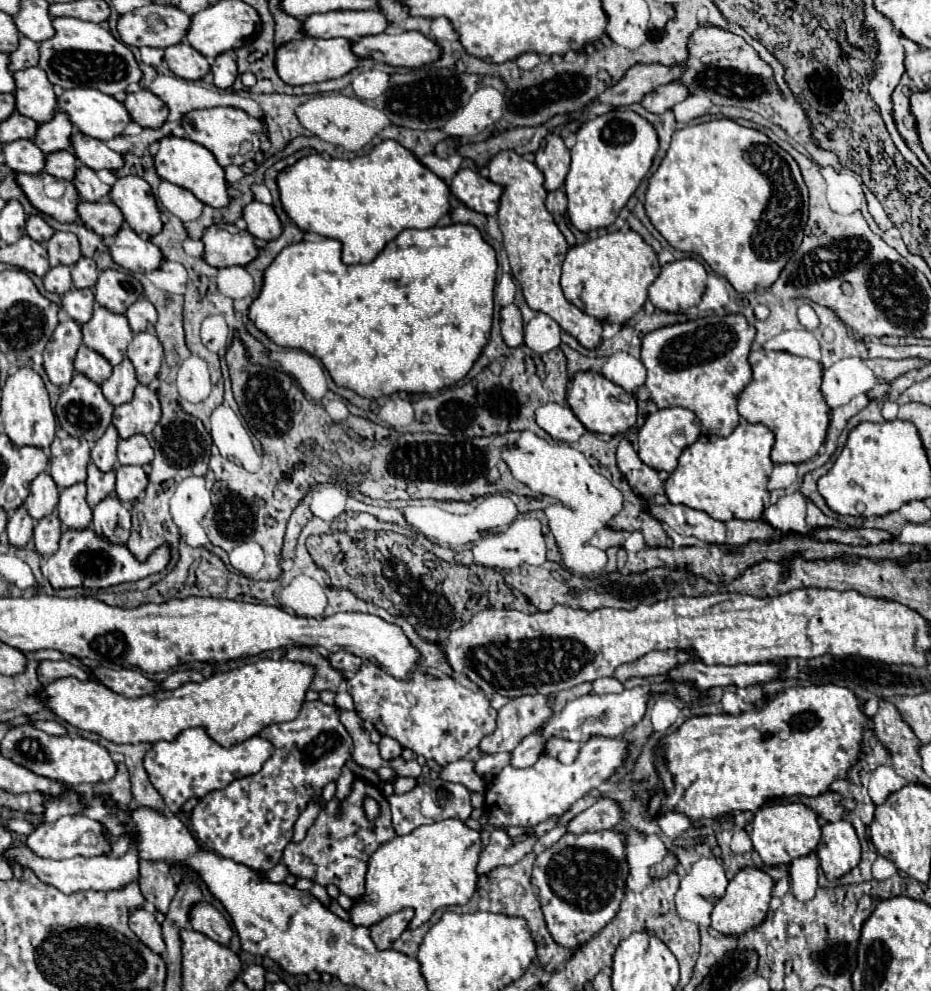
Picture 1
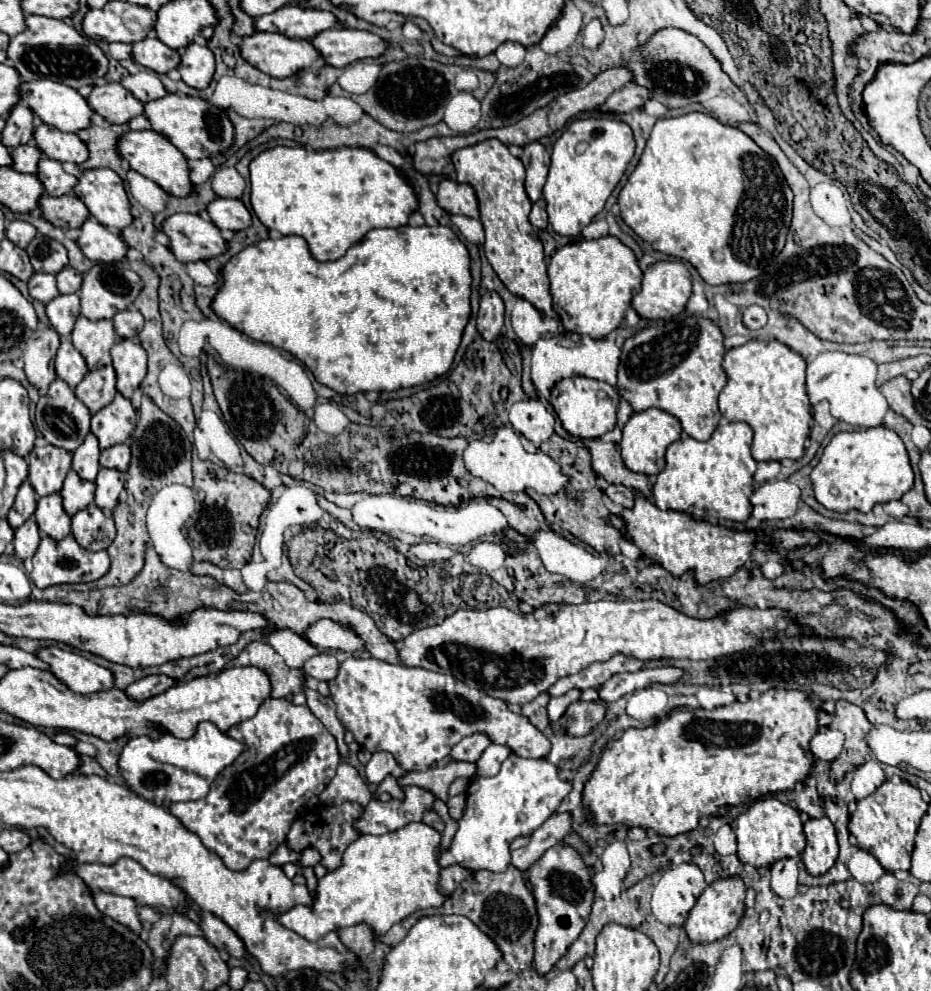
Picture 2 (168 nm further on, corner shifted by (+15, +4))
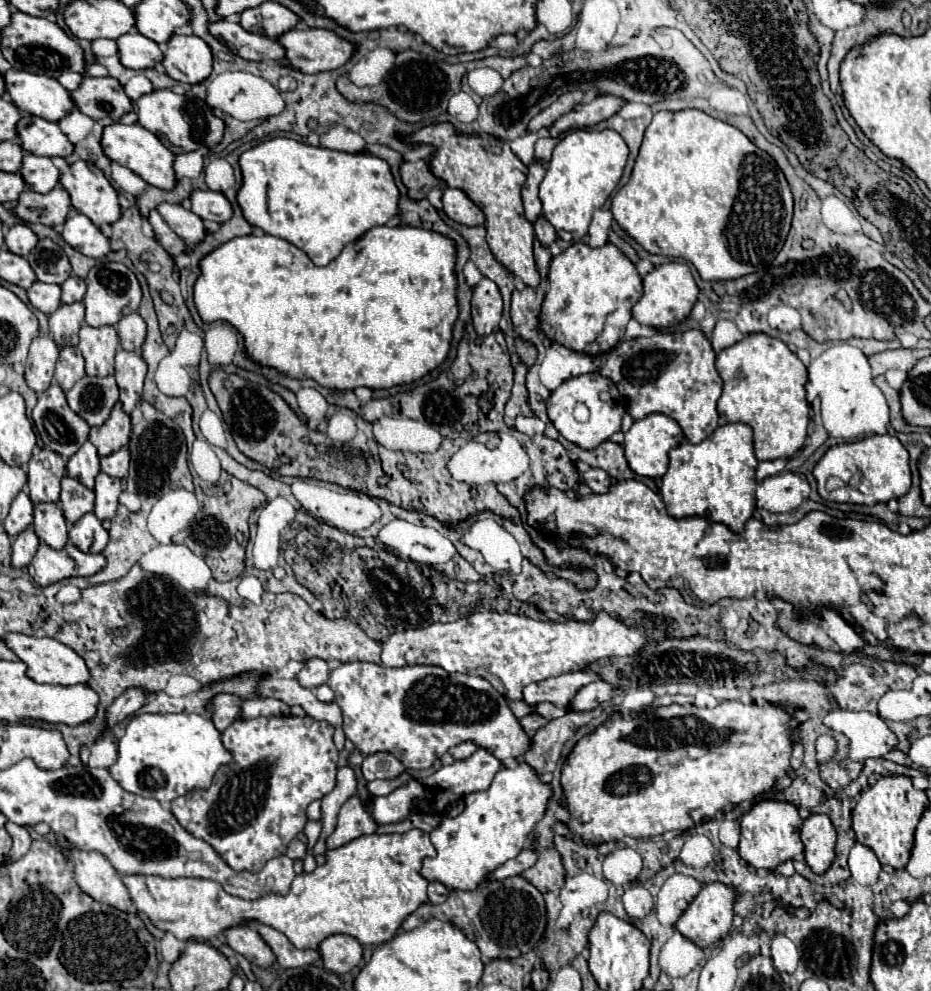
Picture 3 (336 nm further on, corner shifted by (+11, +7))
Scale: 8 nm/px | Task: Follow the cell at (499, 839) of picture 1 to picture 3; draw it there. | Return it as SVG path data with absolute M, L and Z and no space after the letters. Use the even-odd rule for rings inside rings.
M434 881L434 883L430 883L428 885L428 897L430 897L430 903L434 903L434 905L438 905L438 903L444 903L446 899L448 899L448 895L450 895L450 887L446 887L444 883L440 883L440 881Z

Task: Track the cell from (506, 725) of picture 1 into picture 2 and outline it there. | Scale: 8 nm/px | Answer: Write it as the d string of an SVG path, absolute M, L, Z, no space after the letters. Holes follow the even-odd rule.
M474 734L474 736L466 736L462 738L450 752L450 758L456 762L476 762L480 758L480 754L484 752L486 746L490 746L492 742L488 740L488 736L484 734Z

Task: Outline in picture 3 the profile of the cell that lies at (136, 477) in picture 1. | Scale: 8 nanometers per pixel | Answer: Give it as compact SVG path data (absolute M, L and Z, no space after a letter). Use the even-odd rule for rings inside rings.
M98 473L94 493L96 493L96 505L94 505L96 517L100 521L112 519L118 507L118 497L122 493L122 481L106 473Z

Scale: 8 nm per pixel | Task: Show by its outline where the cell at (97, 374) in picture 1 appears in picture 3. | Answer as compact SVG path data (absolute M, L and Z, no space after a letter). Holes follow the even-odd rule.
M72 345L62 347L58 363L56 363L56 373L54 373L54 379L60 383L60 387L68 391L84 375L86 375L84 357L78 351L78 347L72 347Z

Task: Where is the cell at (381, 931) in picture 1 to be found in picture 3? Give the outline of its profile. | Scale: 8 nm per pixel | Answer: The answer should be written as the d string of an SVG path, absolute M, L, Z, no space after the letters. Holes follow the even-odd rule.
M330 935L320 943L322 961L328 971L342 975L352 971L362 961L362 943L350 935Z

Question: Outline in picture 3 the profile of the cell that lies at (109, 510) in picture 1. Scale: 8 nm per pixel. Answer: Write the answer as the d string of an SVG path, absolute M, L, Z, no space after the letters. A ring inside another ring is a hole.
M86 513L70 527L70 541L84 553L100 553L108 545L110 533L94 513Z

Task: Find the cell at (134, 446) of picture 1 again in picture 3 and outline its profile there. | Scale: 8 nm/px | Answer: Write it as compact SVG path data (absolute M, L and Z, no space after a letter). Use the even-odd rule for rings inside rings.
M122 447L120 451L114 451L112 455L106 455L100 459L102 471L108 473L110 477L118 477L118 479L124 479L128 475L128 463L130 463L128 447Z

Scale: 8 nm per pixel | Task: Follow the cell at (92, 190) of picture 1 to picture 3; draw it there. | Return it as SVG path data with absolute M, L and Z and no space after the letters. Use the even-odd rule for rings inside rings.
M24 153L24 167L20 171L28 187L36 193L48 193L56 185L60 185L60 169L52 163L50 157L40 157L32 153Z

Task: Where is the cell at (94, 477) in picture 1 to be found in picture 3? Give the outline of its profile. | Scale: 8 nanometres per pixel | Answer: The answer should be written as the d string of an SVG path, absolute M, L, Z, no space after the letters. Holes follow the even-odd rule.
M64 477L62 479L62 493L60 493L60 507L68 523L78 521L84 513L92 511L94 507L94 491L84 487L78 479Z

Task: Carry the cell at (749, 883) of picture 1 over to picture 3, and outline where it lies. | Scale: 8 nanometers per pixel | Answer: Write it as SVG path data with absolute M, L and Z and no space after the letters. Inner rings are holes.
M708 883L678 919L676 929L698 947L712 945L732 931L736 891L724 883Z

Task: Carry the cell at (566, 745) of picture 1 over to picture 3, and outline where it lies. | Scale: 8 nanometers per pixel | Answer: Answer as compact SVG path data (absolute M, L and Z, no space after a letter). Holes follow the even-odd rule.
M352 661L342 663L330 673L328 679L334 699L344 715L344 733L356 745L362 755L390 751L406 769L428 769L440 759L450 747L462 741L474 741L478 747L486 747L500 761L522 757L530 747L532 739L510 711L504 695L500 695L486 679L472 677L466 673L448 673L434 665L406 665L406 667L384 667L378 663Z

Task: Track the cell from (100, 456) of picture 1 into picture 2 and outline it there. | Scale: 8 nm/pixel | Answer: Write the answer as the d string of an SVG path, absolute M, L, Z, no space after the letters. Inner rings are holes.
M88 434L82 446L72 454L72 470L76 470L76 474L84 480L94 480L100 470L98 458L100 458L98 440L94 434Z

